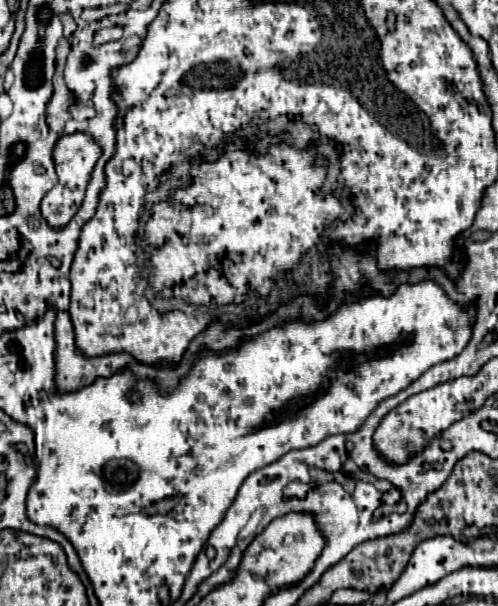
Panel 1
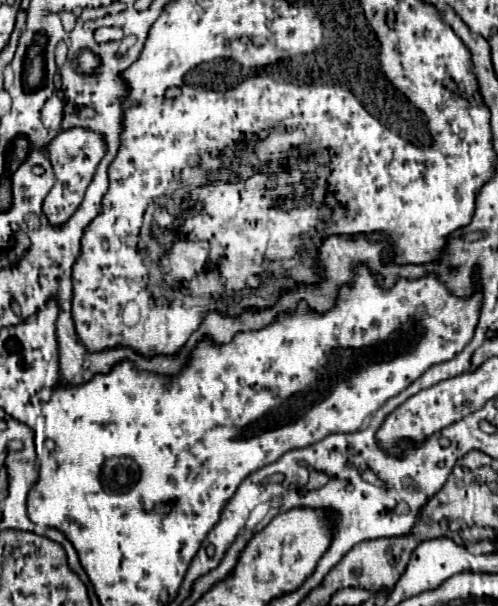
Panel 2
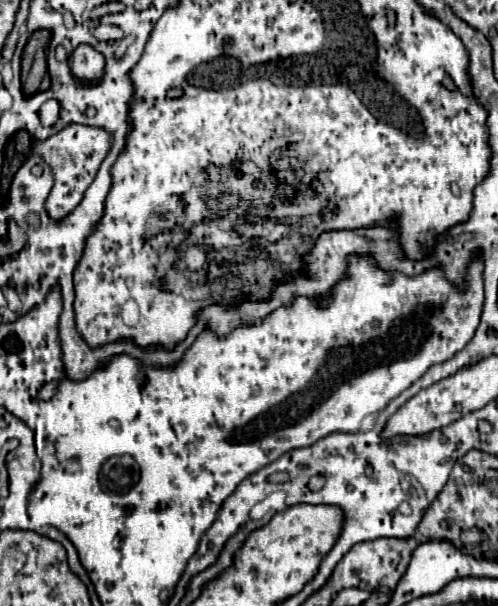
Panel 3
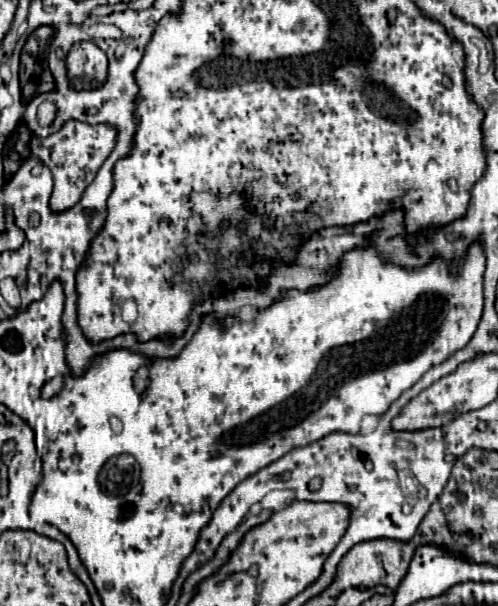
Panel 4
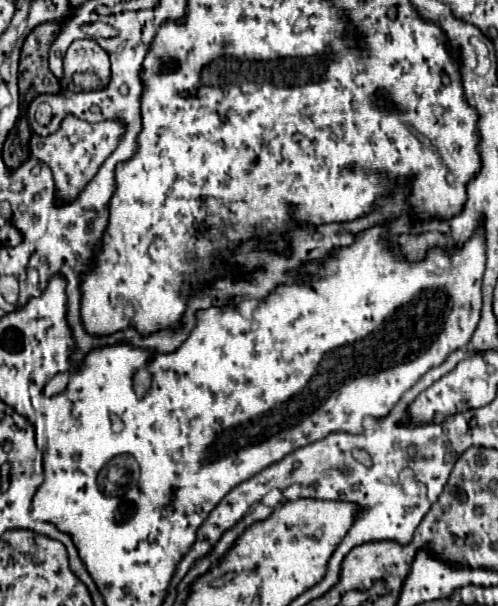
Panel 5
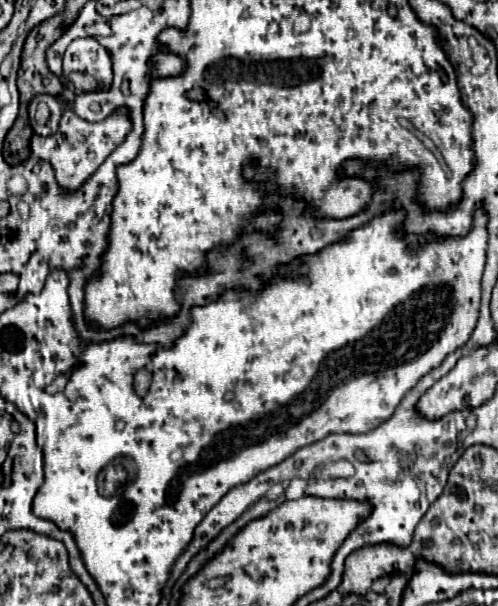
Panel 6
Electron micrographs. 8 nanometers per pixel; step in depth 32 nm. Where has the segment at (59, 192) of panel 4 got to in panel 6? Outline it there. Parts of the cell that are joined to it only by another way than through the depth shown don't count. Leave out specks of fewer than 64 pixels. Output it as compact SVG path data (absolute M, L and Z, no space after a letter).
M124 110L96 124L88 124L84 120L78 120L74 124L62 124L60 120L60 128L56 134L46 138L32 136L32 152L38 158L52 164L60 188L64 188L66 192L76 192L78 188L86 184L86 180L96 172L96 168L108 158L108 154L124 140L128 130L130 130L130 120Z

